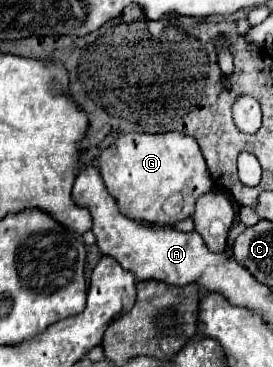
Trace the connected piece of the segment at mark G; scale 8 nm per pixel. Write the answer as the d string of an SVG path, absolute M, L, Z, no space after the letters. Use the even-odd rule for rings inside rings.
M182 132L124 134L100 152L98 170L120 212L124 212L132 220L156 224L176 224L190 218L196 200L216 188L198 142ZM172 194L182 196L182 210L176 216L168 216L164 212L164 202Z

